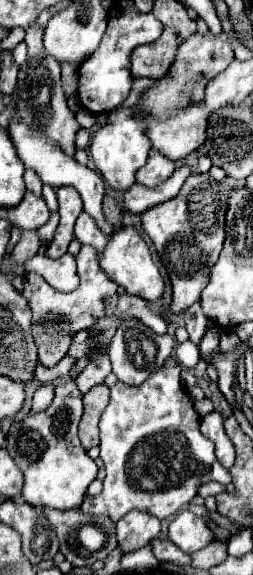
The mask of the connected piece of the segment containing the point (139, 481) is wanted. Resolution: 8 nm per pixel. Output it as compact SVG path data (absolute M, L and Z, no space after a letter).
M169 357L145 383L133 387L117 381L111 387L111 401L99 423L99 447L107 475L103 491L97 497L85 497L83 513L107 513L119 521L129 509L141 509L165 519L187 505L203 483L231 483L229 471L215 457L213 441L199 431L199 415L179 373L179 361Z

